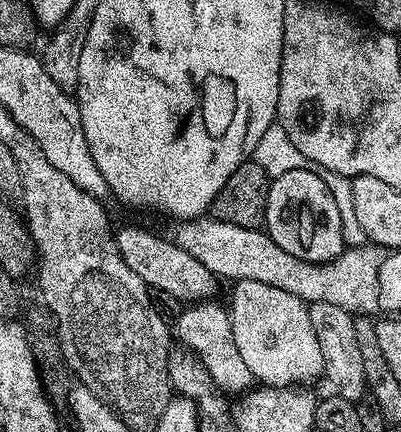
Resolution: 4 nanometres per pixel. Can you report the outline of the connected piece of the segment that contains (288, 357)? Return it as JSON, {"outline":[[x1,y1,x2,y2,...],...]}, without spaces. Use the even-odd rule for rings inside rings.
{"outline":[[233,282,233,295,227,301,231,332,235,336,235,348,239,348,239,356,243,356,243,364,251,368,251,376,266,386,304,387,313,384,316,378,324,375,323,352,319,352,319,339,315,336,315,328,311,328,311,316,307,303,291,296,291,292,283,292,283,288,271,288,271,284,258,282]]}

